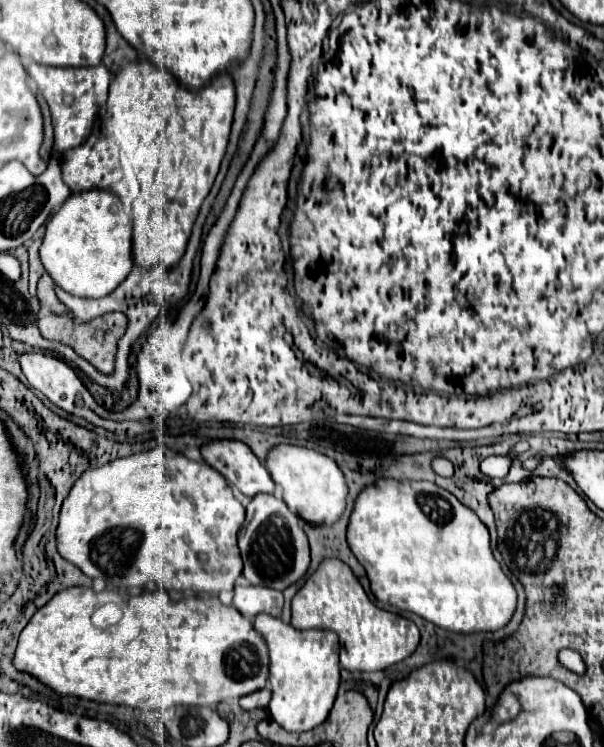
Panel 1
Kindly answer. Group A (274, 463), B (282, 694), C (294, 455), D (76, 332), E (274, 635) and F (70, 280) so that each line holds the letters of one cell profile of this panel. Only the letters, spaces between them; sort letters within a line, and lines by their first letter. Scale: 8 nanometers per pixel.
A C
B E
D
F

